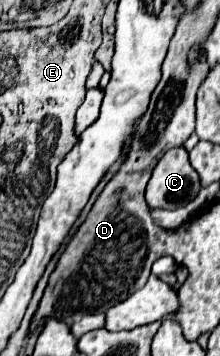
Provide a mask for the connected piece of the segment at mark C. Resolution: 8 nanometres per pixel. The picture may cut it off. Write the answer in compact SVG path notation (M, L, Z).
M174 147L154 167L146 187L146 201L152 209L178 209L192 201L200 187L200 175L190 165L188 151Z

